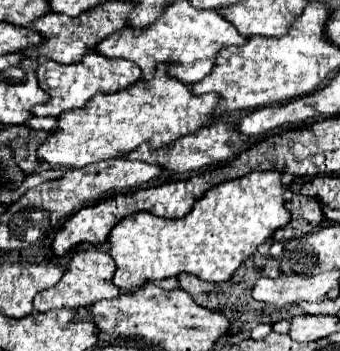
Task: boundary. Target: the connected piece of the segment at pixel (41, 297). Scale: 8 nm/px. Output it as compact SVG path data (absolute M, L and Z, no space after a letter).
M98 247L92 249L84 249L74 253L64 277L50 289L40 291L34 297L34 309L36 311L50 311L50 309L60 309L60 307L68 307L68 309L78 309L78 307L88 307L94 301L100 299L114 299L120 295L120 289L116 285L112 285L112 275L114 275L114 263L112 257L106 251L100 251Z

